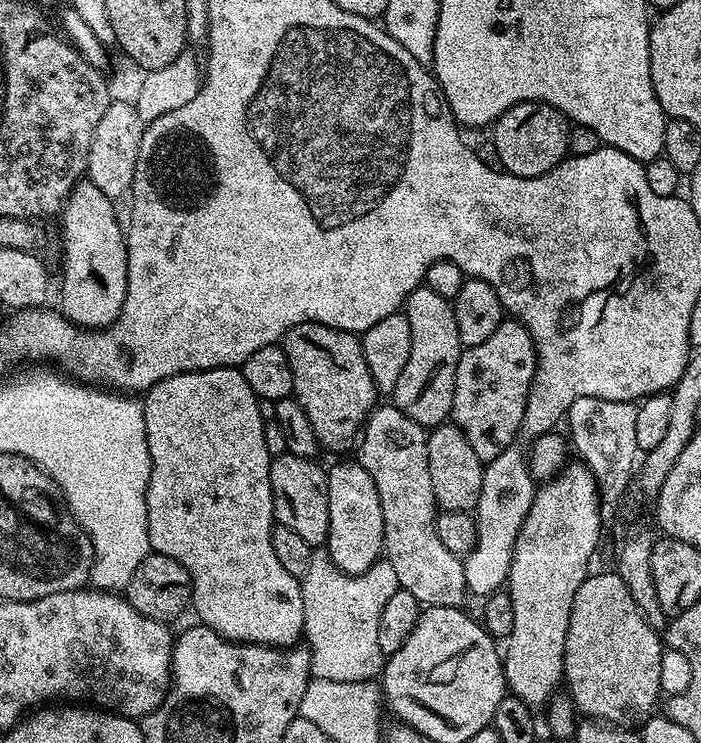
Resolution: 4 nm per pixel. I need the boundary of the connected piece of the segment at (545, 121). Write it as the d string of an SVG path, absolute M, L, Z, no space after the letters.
M523 100L521 104L510 106L490 128L490 139L498 150L500 168L511 176L546 174L569 155L569 127L569 121L558 109L540 100Z

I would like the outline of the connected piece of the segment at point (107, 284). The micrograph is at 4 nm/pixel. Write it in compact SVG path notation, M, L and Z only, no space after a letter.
M88 178L81 179L68 196L62 209L64 216L64 277L60 280L59 311L78 328L99 330L111 326L122 310L128 281L128 242L126 228L116 217L113 197L107 196L91 183Z

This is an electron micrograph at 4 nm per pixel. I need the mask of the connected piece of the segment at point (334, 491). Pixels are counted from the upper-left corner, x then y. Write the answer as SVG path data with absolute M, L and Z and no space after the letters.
M340 462L327 469L330 530L326 541L326 555L343 572L358 573L381 559L384 550L384 519L382 502L378 502L378 486L359 463Z

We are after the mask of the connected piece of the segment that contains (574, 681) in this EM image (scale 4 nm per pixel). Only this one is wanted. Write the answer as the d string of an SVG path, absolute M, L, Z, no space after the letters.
M615 570L608 572L600 572L597 574L589 574L582 582L582 586L578 586L578 594L574 594L574 606L570 610L570 626L566 634L566 646L564 647L564 679L567 695L572 697L573 704L585 717L593 720L599 720L605 724L615 724L617 726L636 726L653 715L656 699L660 696L660 644L662 648L661 633L656 632L648 625L646 618L642 618L642 614L638 610L638 606L634 606L634 598L630 598L630 590L626 590L626 582L622 582L622 578Z

